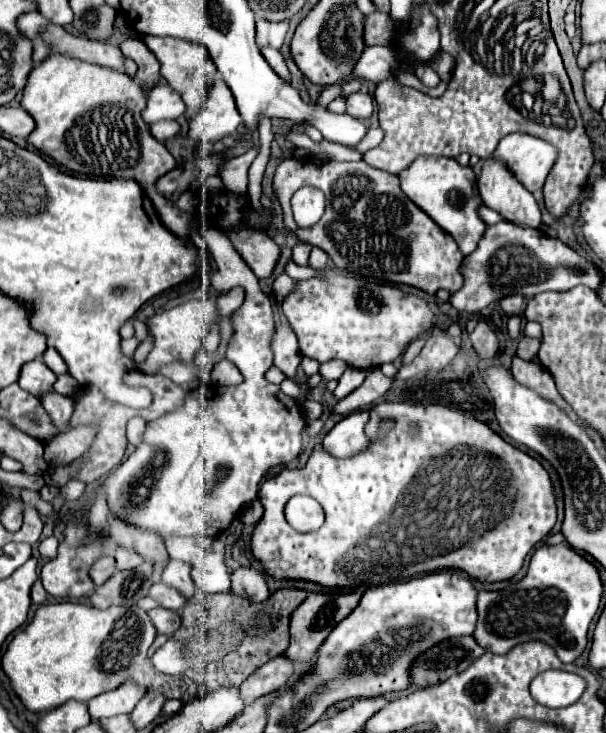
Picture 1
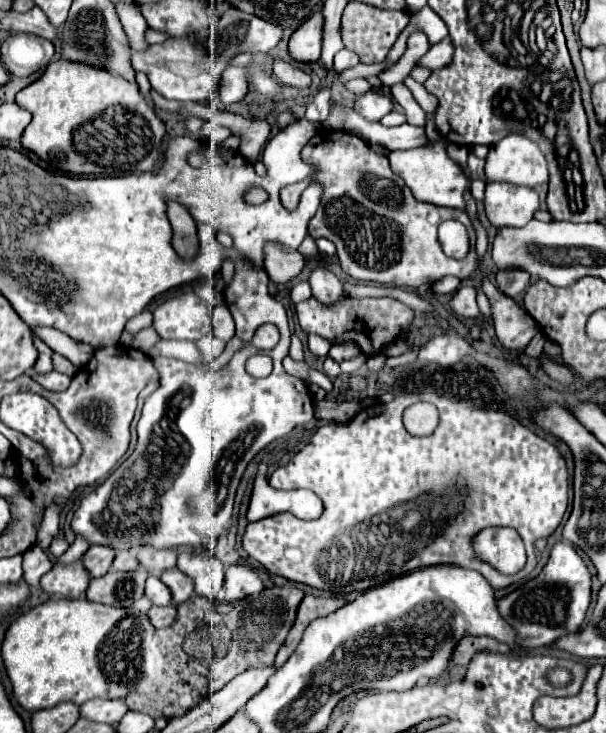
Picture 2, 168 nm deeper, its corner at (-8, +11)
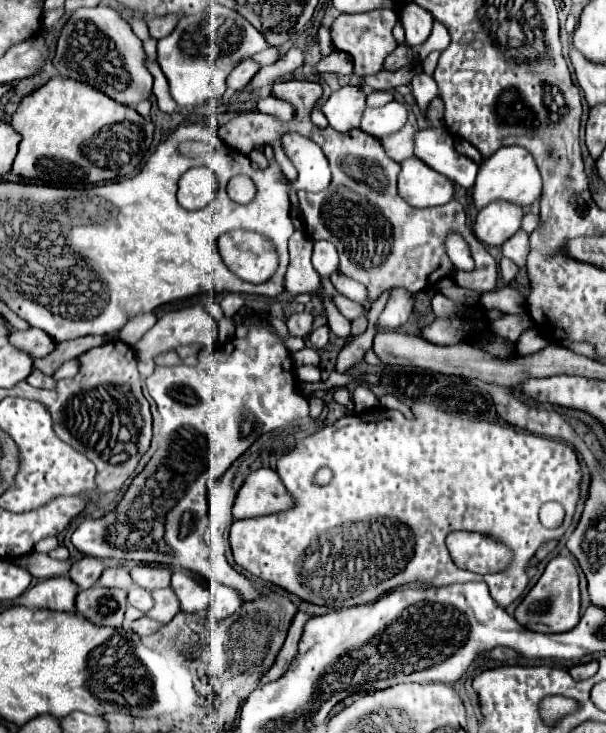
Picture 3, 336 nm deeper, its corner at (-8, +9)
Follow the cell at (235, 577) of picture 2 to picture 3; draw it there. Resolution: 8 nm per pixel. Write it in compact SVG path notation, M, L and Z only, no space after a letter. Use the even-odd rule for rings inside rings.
M216 585L216 587L212 587L212 601L210 601L208 613L204 615L204 621L218 623L218 621L230 617L240 605L242 605L242 599L238 597L238 593L234 589Z

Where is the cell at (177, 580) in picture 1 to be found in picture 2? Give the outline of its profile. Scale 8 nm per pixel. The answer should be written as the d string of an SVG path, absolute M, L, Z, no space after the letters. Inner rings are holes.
M172 567L172 569L166 569L160 579L170 587L172 595L174 595L174 601L172 605L180 605L182 601L190 599L194 595L194 583L190 581L190 577L186 577L178 567Z

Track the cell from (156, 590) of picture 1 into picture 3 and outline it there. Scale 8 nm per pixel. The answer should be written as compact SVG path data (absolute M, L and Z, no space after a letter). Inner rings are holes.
M132 587L132 589L128 591L128 603L130 603L132 607L144 611L144 613L150 611L150 607L154 605L150 591L146 591L146 589L142 589L142 587Z

